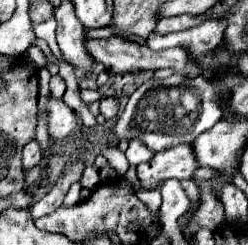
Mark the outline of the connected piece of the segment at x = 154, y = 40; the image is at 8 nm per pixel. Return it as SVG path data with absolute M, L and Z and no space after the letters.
M209 19L197 27L187 31L171 33L171 35L155 35L155 31L145 39L151 49L167 49L167 47L183 47L193 57L201 57L203 51L213 51L223 47L223 29L227 29L227 19Z

